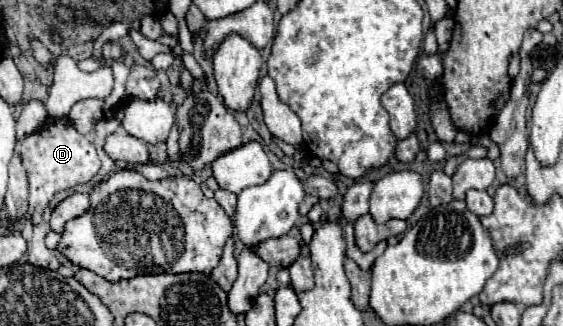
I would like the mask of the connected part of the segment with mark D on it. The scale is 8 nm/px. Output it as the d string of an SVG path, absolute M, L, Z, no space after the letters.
M51 119L43 125L37 133L19 141L19 153L23 157L23 165L29 175L29 211L27 217L33 213L43 213L47 203L53 199L55 193L63 189L71 189L79 183L87 183L99 171L99 157L89 137L75 131L75 127L65 119Z

